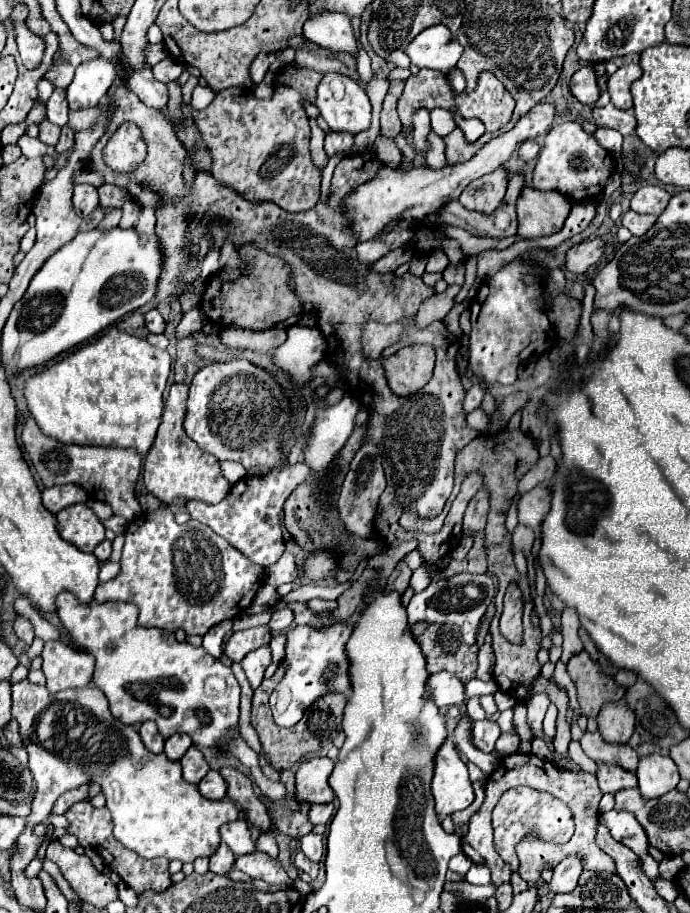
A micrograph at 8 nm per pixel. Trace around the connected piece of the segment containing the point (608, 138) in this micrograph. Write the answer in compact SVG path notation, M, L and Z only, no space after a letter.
M596 127L596 131L592 133L592 137L604 147L608 149L612 155L620 155L622 151L622 135L616 129L608 129L608 127Z

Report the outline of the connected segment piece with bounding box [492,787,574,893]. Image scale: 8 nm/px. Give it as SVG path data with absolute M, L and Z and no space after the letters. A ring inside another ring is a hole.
M516 787L516 789L508 789L498 805L492 811L492 825L494 825L494 847L496 853L500 857L504 857L504 863L508 863L512 867L512 883L513 893L520 893L528 889L528 883L516 873L516 845L518 839L524 839L528 835L536 835L536 839L544 839L548 843L566 843L572 833L574 833L574 821L572 821L572 811L556 797L548 795L548 793L538 793L532 791L528 787Z

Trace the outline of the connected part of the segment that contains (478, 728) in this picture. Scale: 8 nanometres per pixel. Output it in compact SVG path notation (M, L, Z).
M482 719L482 721L474 721L474 727L472 727L472 735L474 735L474 745L480 749L480 751L494 751L494 743L496 739L500 737L500 727L496 721L490 721L490 719Z

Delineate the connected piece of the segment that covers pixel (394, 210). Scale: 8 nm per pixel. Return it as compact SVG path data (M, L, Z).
M540 101L526 115L522 115L510 131L500 133L498 137L490 139L466 163L460 163L454 167L442 167L442 169L420 165L408 171L380 167L378 173L372 177L372 181L362 183L360 187L356 187L356 195L348 195L348 199L344 199L344 211L352 215L352 227L356 227L356 241L362 243L362 241L376 237L382 231L382 227L396 217L414 221L414 219L424 219L424 215L428 213L436 213L448 199L458 199L458 195L470 181L480 179L486 173L492 173L498 167L502 167L520 143L546 135L550 127L554 125L554 121L556 121L556 107L548 101Z

